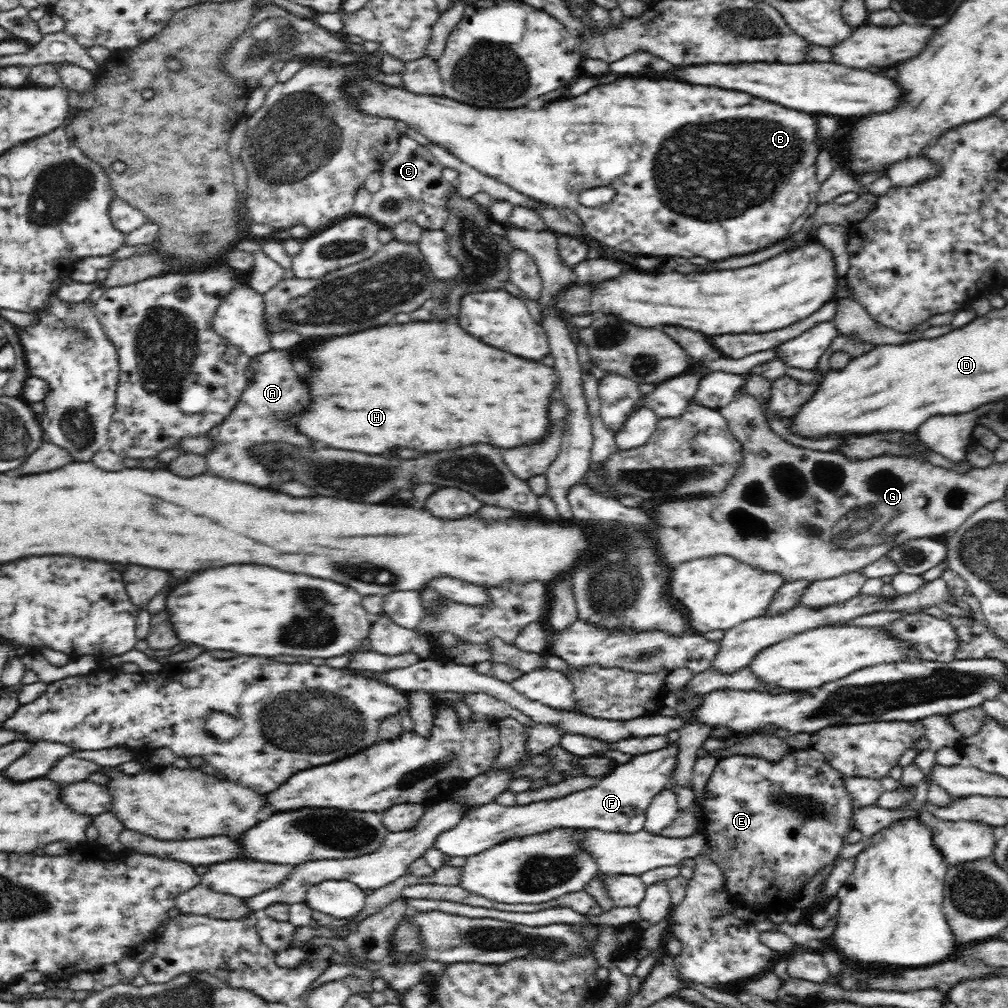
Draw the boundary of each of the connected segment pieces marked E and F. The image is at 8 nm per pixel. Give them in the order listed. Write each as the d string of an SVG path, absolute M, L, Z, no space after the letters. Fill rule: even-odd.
M811 747L800 750L791 749L791 752L779 763L770 763L747 755L732 755L724 757L717 762L716 768L714 768L712 776L710 776L710 782L706 786L704 812L707 821L705 822L705 834L708 843L710 843L710 849L712 849L712 862L716 862L726 874L726 877L728 877L726 887L730 889L734 902L738 902L739 905L746 906L747 908L751 908L750 906L753 905L760 905L766 914L778 909L784 911L787 909L787 906L790 906L794 888L799 884L807 884L812 876L837 858L840 849L844 846L844 837L853 829L851 808L855 805L853 798L849 796L843 787L842 775L840 771L832 768L825 761L822 753Z
M671 743L668 748L635 756L628 763L619 764L593 787L552 801L537 801L514 806L502 806L492 801L480 805L466 814L454 828L439 834L434 839L432 847L442 852L446 859L456 856L466 858L480 854L501 842L548 832L555 828L593 829L624 834L640 832L644 830L645 810L652 799L668 784L674 785L672 771L677 752L676 743Z

